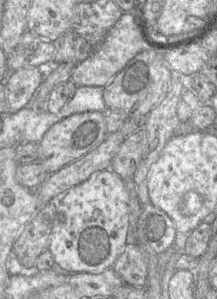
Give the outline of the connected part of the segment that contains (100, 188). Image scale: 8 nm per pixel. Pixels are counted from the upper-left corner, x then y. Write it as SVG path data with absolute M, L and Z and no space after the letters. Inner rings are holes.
M111 168L92 174L56 200L56 215L50 234L49 250L58 270L66 273L102 273L113 267L129 242L136 242L129 236L129 196L123 179Z

